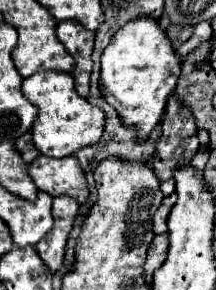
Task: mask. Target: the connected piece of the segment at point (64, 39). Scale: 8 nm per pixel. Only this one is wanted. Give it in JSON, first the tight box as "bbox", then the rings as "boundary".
{"bbox":[57,22,95,96],"boundary":[[[59,22],[57,24],[57,38],[65,46],[65,50],[75,58],[73,78],[75,78],[75,90],[79,96],[87,96],[89,92],[89,74],[91,74],[91,52],[93,52],[93,40],[95,32],[87,30],[85,26],[79,26],[79,22]]]}

